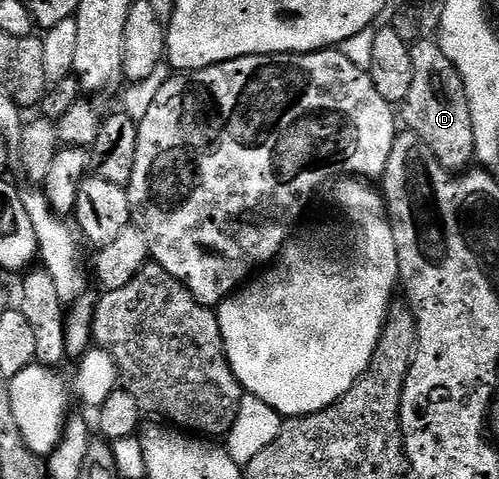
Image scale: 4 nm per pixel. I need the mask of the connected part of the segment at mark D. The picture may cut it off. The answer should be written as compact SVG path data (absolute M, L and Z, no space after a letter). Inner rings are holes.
M423 39L410 46L412 55L412 88L400 106L400 121L416 134L436 159L451 171L466 171L475 160L474 128L464 79L452 67L452 59L444 55L437 40ZM471 161L471 162L470 162Z

